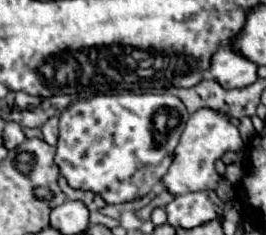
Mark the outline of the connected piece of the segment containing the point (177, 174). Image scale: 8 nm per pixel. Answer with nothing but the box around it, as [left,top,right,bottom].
[162,109,244,195]

